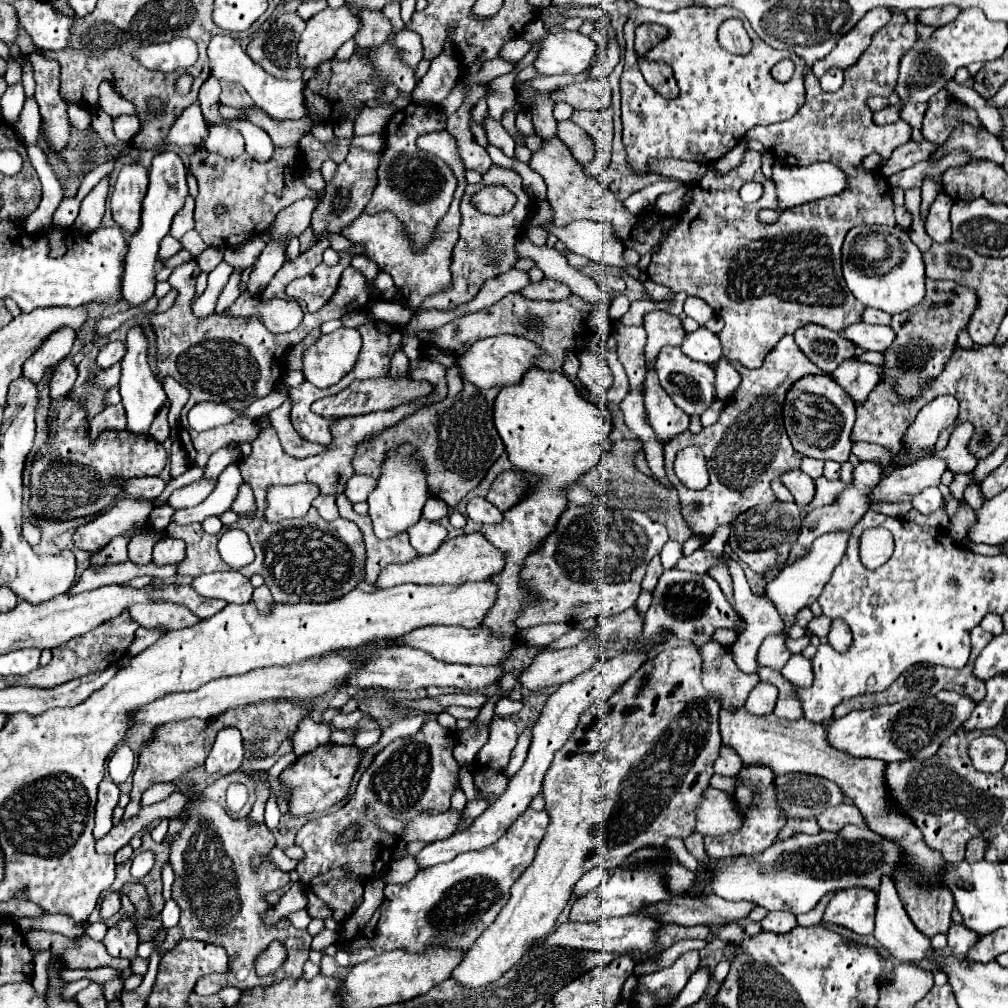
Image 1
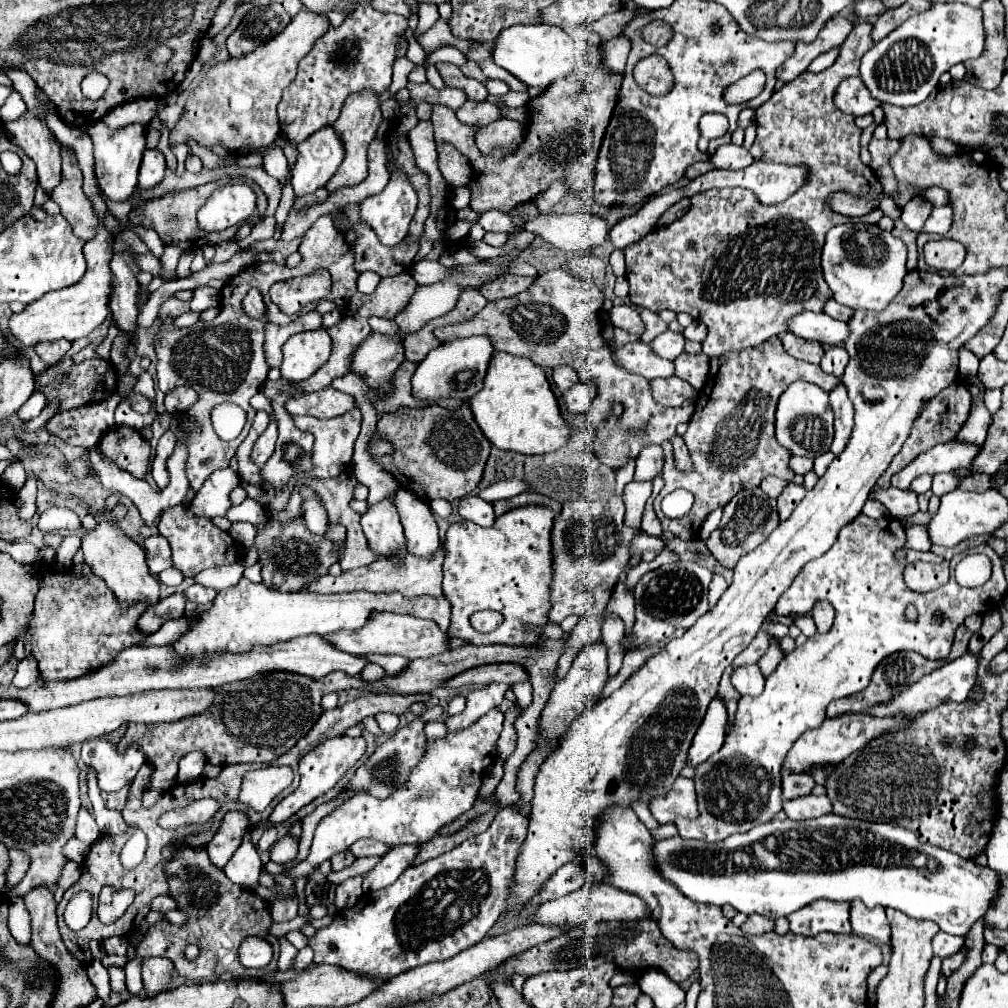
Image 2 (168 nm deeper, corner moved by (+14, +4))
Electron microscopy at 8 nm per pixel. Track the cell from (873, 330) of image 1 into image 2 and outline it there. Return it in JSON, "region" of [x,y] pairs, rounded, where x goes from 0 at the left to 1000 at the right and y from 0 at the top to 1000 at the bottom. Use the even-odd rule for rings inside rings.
{"region":[[[796,310],[792,313],[786,313],[780,319],[780,329],[796,335],[796,337],[808,337],[813,341],[825,341],[833,343],[837,335],[841,333],[841,321],[827,317],[819,312],[808,312],[808,310]]]}

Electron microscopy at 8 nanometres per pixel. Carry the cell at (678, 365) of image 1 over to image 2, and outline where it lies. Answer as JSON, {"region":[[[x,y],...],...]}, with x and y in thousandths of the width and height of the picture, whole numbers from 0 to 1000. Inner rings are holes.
{"region":[[[623,339],[615,345],[609,345],[609,361],[639,375],[663,375],[669,371],[669,361],[649,353],[645,343],[639,339]]]}

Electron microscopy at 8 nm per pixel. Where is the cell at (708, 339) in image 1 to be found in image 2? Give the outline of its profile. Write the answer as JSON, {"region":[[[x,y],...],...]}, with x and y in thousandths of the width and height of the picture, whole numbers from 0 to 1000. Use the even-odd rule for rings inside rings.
{"region":[[[661,327],[659,331],[653,331],[647,339],[645,345],[651,353],[661,355],[661,357],[671,357],[673,351],[679,347],[679,333],[667,327]]]}

